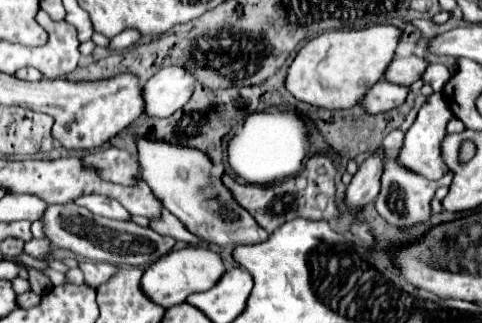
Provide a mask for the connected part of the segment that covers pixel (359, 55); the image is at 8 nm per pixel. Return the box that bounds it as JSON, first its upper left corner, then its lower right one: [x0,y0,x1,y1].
[286,25,400,109]

